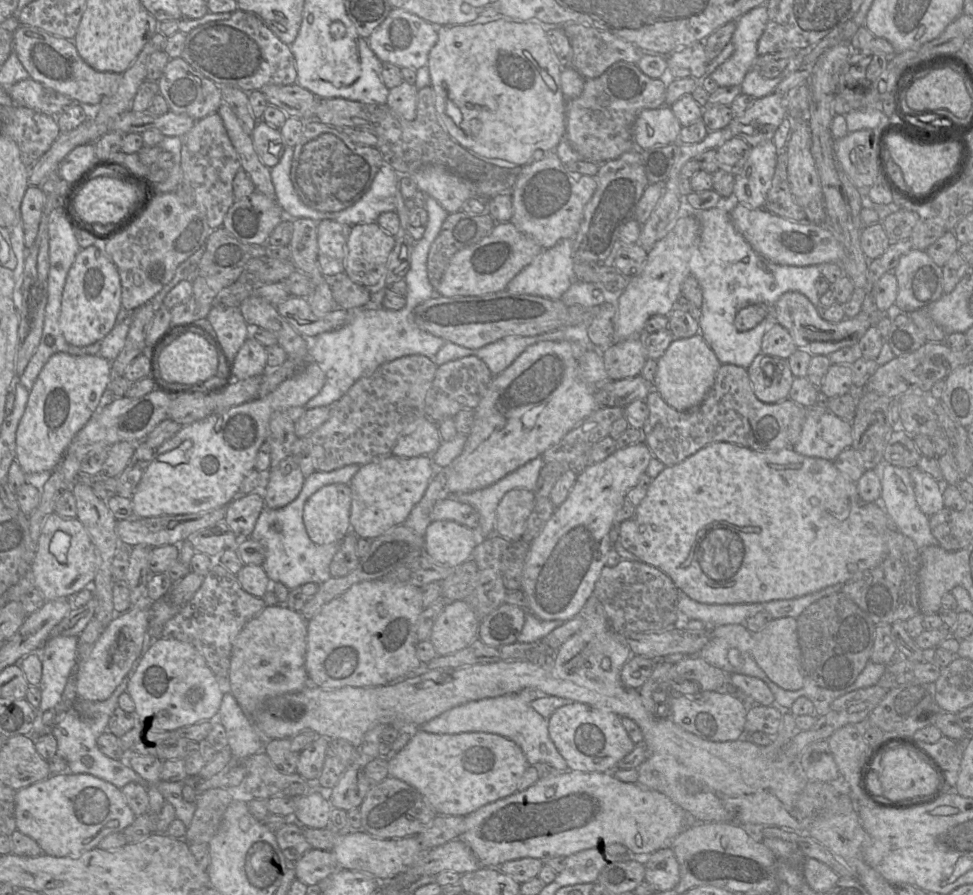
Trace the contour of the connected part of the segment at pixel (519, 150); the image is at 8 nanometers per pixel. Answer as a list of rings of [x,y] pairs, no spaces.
[[[494,19],[478,24],[442,25],[438,31],[438,40],[429,52],[427,65],[430,72],[430,86],[435,95],[435,108],[441,123],[452,139],[478,157],[499,159],[523,168],[531,162],[543,159],[546,152],[555,150],[560,141],[565,138],[568,100],[561,89],[562,67],[547,38],[547,28],[543,28],[537,22]]]

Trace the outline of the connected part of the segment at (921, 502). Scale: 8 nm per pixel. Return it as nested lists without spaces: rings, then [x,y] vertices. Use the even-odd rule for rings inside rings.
[[[917,467],[911,468],[909,471],[920,510],[928,517],[941,511],[945,507],[943,499],[944,483],[937,481]]]

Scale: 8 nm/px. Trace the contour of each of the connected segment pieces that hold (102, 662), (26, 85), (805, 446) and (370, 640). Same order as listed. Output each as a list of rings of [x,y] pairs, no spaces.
[[[148,591],[142,593],[134,605],[131,605],[127,611],[118,614],[105,627],[98,640],[93,644],[89,656],[78,661],[76,665],[78,698],[90,701],[108,699],[131,671],[135,662],[142,656],[152,603],[153,600],[148,596]]]
[[[30,77],[9,86],[6,92],[16,105],[51,116],[57,116],[65,107],[74,102],[71,98]]]
[[[807,407],[805,420],[793,450],[803,456],[830,461],[852,447],[852,422],[839,418],[827,408]]]
[[[385,579],[353,584],[308,620],[305,667],[309,682],[322,689],[375,687],[425,673],[428,669],[416,653],[417,623],[423,610],[421,588],[418,586]]]

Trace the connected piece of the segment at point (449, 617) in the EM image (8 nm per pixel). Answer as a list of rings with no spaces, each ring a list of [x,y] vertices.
[[[457,600],[446,604],[434,623],[429,641],[438,656],[445,656],[468,647],[478,638],[480,621],[469,605]]]

